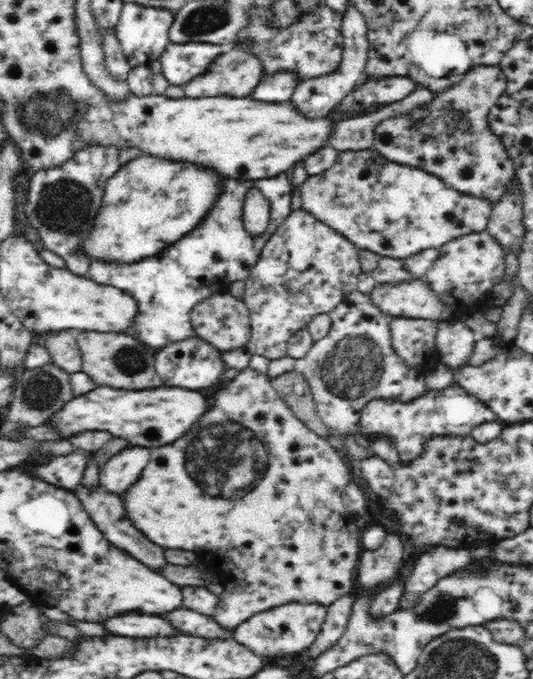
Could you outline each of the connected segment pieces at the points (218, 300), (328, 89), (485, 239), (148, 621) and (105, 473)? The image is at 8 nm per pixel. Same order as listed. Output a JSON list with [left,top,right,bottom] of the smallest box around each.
[[191,292,252,351],[290,1,370,120],[420,230,504,321],[102,611,178,637],[99,446,150,497]]

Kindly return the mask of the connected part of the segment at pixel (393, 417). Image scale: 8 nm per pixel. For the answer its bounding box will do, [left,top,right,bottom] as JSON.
[353,382,497,462]

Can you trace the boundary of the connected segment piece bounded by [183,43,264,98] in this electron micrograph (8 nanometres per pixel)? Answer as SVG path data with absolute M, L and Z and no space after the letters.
M246 43L235 45L230 52L217 56L206 72L183 84L184 94L190 98L200 98L208 95L230 95L234 98L247 97L252 89L258 86L264 73L262 73L261 61L248 51Z

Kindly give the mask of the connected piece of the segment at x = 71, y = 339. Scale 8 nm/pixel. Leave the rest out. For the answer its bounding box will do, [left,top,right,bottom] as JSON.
[44,331,82,374]

